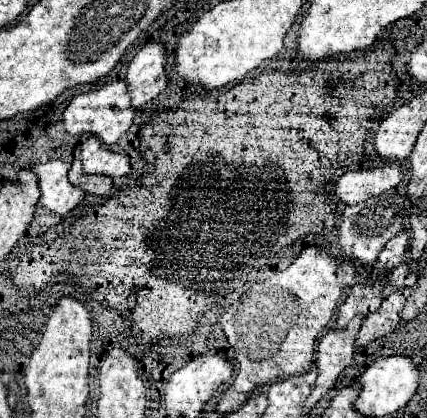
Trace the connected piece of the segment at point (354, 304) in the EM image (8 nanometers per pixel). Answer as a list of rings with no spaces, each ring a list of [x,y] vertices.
[[[379,277],[373,283],[368,285],[367,279],[354,285],[346,297],[346,301],[340,305],[340,315],[338,315],[338,323],[336,327],[346,327],[346,323],[356,315],[356,313],[372,313],[379,309],[383,297],[383,289],[385,285],[385,277]]]

